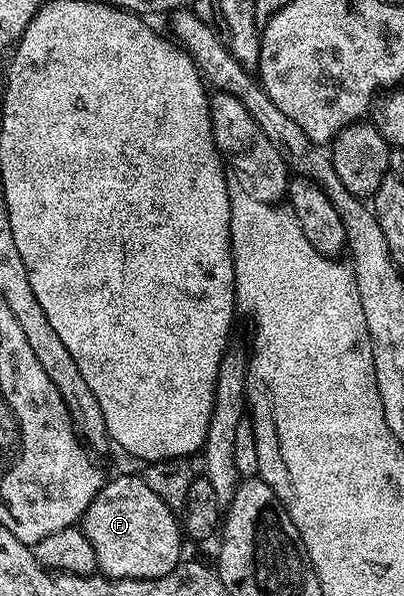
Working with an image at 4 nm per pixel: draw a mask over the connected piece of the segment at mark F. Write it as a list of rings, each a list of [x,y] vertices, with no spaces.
[[[139,475],[111,477],[84,511],[82,527],[94,546],[97,569],[110,580],[162,578],[182,563],[181,521]]]

